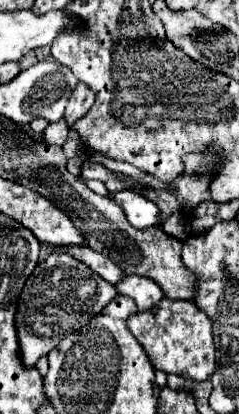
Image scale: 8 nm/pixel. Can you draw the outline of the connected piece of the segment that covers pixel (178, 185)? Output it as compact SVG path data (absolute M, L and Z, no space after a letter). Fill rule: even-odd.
M209 145L205 151L197 151L197 153L189 153L189 155L185 155L183 157L183 163L185 163L185 169L183 169L183 175L181 177L177 177L177 179L173 179L173 181L169 181L167 183L167 191L161 191L161 189L153 189L153 187L149 187L149 185L145 185L145 183L139 183L139 181L135 181L133 177L127 177L127 175L115 175L115 177L109 177L105 182L105 186L111 192L117 192L122 190L133 189L133 191L139 191L139 193L143 193L149 201L153 201L157 207L159 207L159 213L161 213L161 217L159 217L159 223L163 223L169 215L173 215L173 213L187 213L185 209L189 207L189 209L195 209L201 201L211 201L211 193L209 193L209 185L213 183L213 179L219 175L219 165L221 165L221 161L223 161L223 155L221 155L221 149L217 149L217 147L213 147L213 145Z

